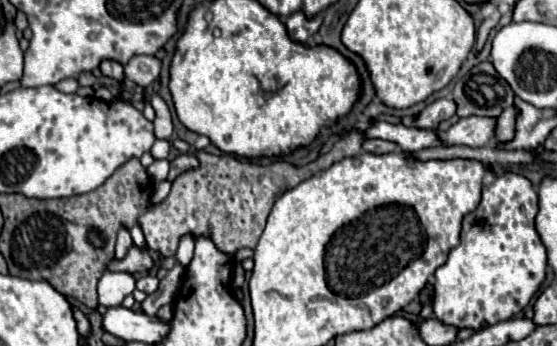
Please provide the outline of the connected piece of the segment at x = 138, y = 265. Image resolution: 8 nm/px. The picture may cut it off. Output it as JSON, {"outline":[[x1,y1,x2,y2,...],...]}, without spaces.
{"outline":[[132,246,126,254,126,258,122,260,112,260,108,264,108,270,112,272,130,272,130,274,136,274,136,276,142,276,146,274,148,270,154,268,154,260,152,256,140,252,136,246]]}

